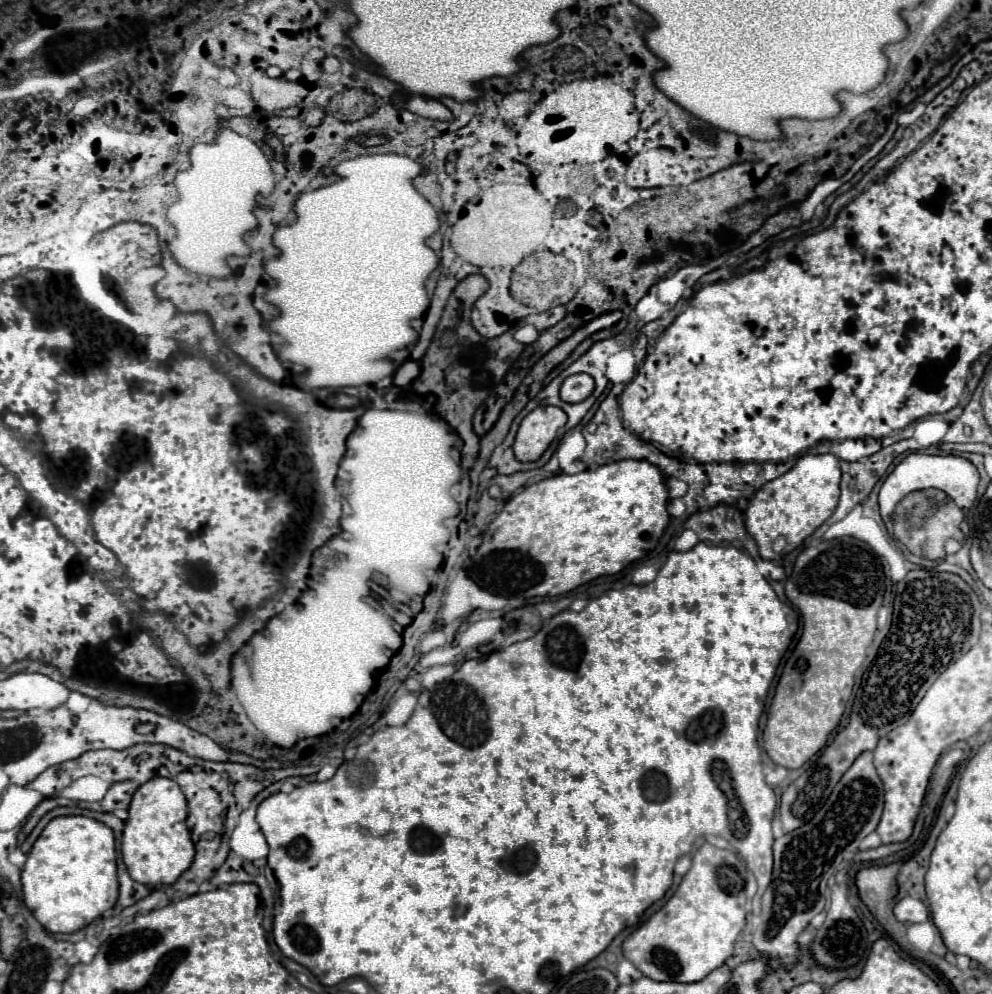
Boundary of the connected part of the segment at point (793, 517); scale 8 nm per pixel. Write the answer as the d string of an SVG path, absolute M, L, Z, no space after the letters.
M805 454L789 472L767 482L761 490L757 490L757 494L751 498L745 510L745 526L747 532L755 538L761 558L777 558L777 554L773 552L773 542L779 536L787 540L787 548L783 554L789 554L795 548L799 548L805 542L805 538L811 536L835 512L835 506L839 502L839 482L841 468L837 456Z

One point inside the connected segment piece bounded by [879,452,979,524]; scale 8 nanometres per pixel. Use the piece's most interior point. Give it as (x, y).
(957, 477)

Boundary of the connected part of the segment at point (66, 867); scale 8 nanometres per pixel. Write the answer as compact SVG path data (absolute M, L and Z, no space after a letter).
M87 816L53 818L33 844L23 866L25 906L51 934L71 934L87 928L119 898L115 834L103 822Z

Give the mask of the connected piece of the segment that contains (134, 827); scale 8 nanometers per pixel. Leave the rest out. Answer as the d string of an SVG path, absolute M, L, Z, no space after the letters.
M151 778L139 790L133 794L131 806L129 806L129 818L125 820L125 830L123 830L123 840L121 840L121 854L123 862L131 874L131 878L139 884L175 884L183 870L191 866L195 858L195 844L191 838L191 830L187 828L187 800L175 780L169 778Z

